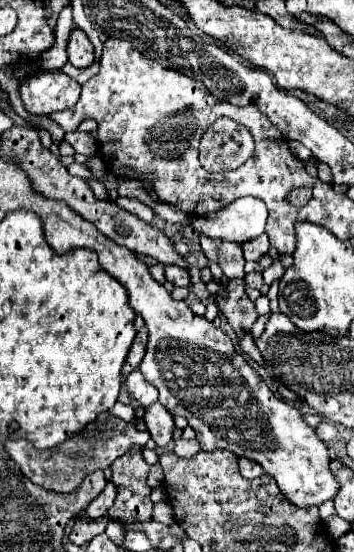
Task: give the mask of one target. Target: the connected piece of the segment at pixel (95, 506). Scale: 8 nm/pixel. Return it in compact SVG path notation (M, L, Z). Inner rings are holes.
M107 482L105 490L103 490L103 492L101 492L101 494L87 506L87 510L85 510L87 518L91 518L91 520L101 518L101 516L113 506L115 496L117 496L117 492L115 492L115 484L113 484L113 482Z

